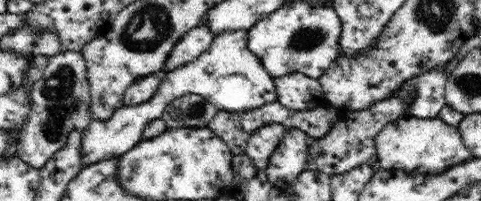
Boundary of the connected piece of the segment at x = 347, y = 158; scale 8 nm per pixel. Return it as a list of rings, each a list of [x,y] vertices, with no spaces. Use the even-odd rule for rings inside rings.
[[[450,62],[444,66],[430,69],[426,73],[418,75],[416,78],[412,77],[406,79],[398,91],[392,93],[392,97],[388,99],[382,99],[376,103],[372,103],[370,107],[362,109],[360,111],[346,111],[342,112],[339,116],[339,120],[336,125],[332,127],[332,131],[324,137],[324,139],[316,139],[310,142],[309,146],[309,159],[307,160],[307,169],[310,171],[320,171],[322,173],[329,174],[330,176],[346,173],[361,165],[372,166],[372,168],[378,168],[378,154],[375,150],[375,140],[378,133],[387,125],[387,123],[393,122],[395,119],[402,118],[404,116],[414,116],[418,119],[434,118],[437,117],[438,112],[446,104],[444,99],[445,87],[450,72],[446,70],[446,67],[450,65]]]

